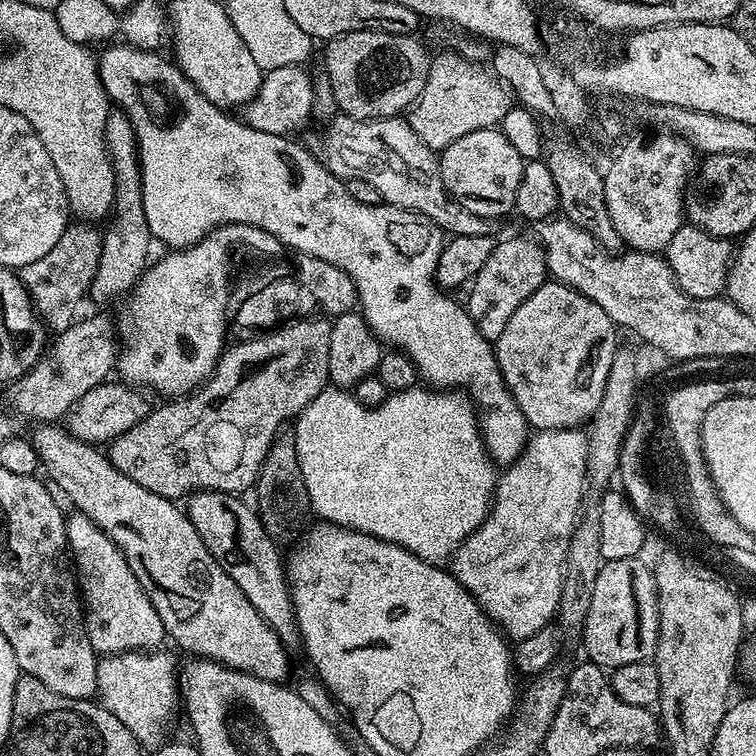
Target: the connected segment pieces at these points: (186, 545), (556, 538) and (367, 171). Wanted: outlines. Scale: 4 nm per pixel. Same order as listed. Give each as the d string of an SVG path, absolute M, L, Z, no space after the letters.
M40 422L33 428L36 429L30 433L30 439L40 456L40 468L45 472L43 475L68 495L69 502L76 507L73 509L79 515L91 518L122 550L126 562L130 562L130 570L134 570L134 578L142 582L142 590L146 590L150 602L154 602L154 610L158 610L158 618L162 618L169 641L173 640L178 647L192 652L188 654L193 657L217 660L228 668L249 672L275 684L289 679L289 649L284 647L262 614L250 606L250 598L238 590L234 578L230 578L230 574L214 562L214 554L206 550L206 542L198 538L198 530L194 530L187 511L179 503L154 494L154 490L146 490L146 486L138 486L134 478L126 478L95 445L74 438L67 427L56 422Z
M545 428L537 431L535 435L529 439L525 445L524 452L515 464L509 464L503 469L502 475L496 483L494 499L492 501L492 510L484 525L478 530L474 530L465 540L460 543L458 549L452 557L450 557L450 571L452 575L458 578L458 582L462 582L464 589L480 603L487 616L492 619L492 623L499 626L505 637L511 638L513 641L519 642L530 638L534 634L538 634L543 628L549 627L553 623L554 617L557 615L560 606L560 595L562 594L562 582L564 581L564 563L568 561L568 551L570 550L570 542L577 524L580 523L582 509L584 504L584 487L589 487L588 479L588 437L587 431L575 428Z
M340 114L335 120L327 121L325 128L328 129L325 130L324 137L312 136L306 140L306 144L312 155L339 180L370 182L370 186L374 186L374 190L378 190L383 203L393 204L395 208L405 208L430 218L430 222L437 224L440 231L449 237L465 236L466 234L493 235L493 221L482 218L478 214L470 214L470 210L466 210L466 206L459 204L446 190L440 173L439 155L433 148L426 146L426 142L422 142L422 138L418 138L418 134L414 134L414 130L403 115L387 116L377 120L359 120L353 116Z

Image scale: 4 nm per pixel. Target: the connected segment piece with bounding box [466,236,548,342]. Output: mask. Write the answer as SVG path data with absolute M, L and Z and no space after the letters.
M512 236L509 240L501 239L497 243L494 254L486 261L486 266L478 270L476 277L470 281L467 289L468 300L466 307L470 318L478 330L487 340L495 342L506 330L506 322L534 290L538 290L546 283L548 276L548 260L544 257L544 250L535 239L527 240L524 236Z

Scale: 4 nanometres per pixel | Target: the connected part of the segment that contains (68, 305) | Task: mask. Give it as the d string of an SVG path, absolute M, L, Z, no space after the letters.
M84 222L69 223L62 238L58 238L57 244L44 257L19 269L19 278L49 333L65 332L77 319L76 307L79 306L80 299L89 295L92 279L98 270L102 239L101 233L92 228L95 227Z

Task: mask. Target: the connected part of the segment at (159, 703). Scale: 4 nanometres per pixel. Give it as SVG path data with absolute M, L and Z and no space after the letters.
M126 652L123 654L108 654L96 665L98 682L96 690L99 703L126 730L136 736L136 740L145 749L151 750L165 743L167 720L171 718L172 711L178 708L178 688L175 683L168 681L168 672L164 668L156 668L156 664L142 652Z

